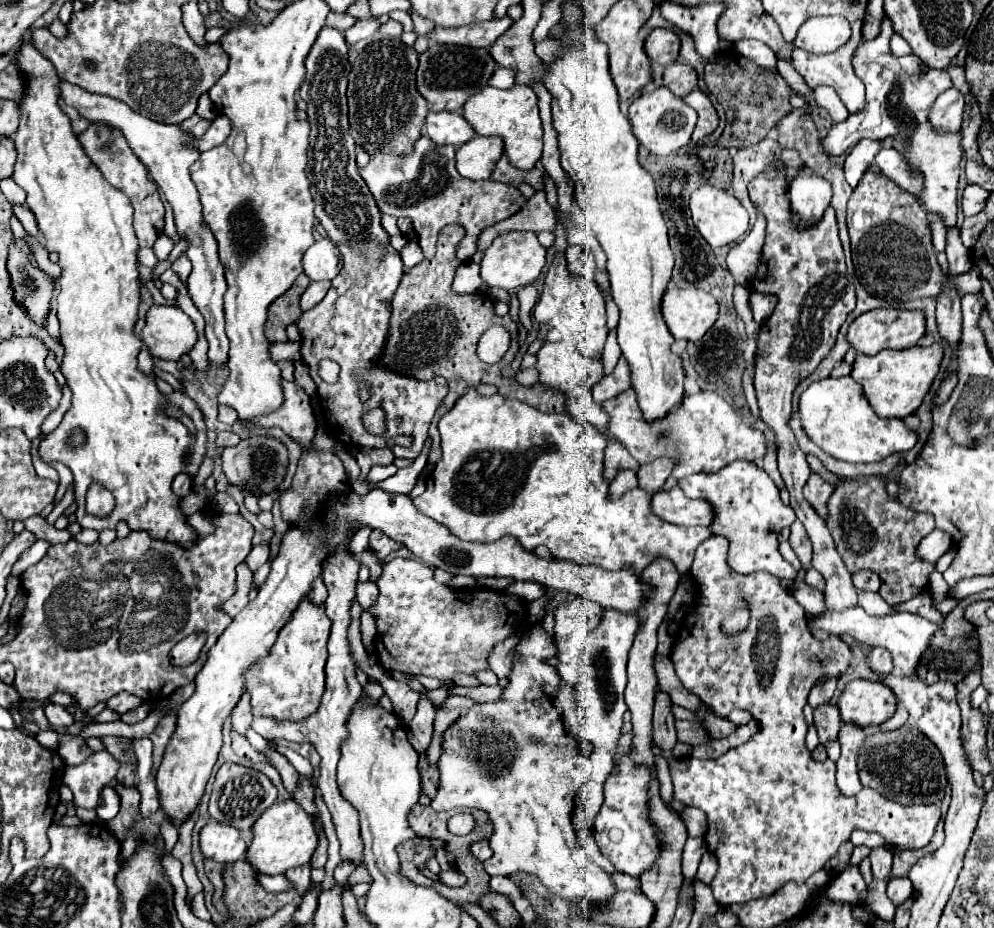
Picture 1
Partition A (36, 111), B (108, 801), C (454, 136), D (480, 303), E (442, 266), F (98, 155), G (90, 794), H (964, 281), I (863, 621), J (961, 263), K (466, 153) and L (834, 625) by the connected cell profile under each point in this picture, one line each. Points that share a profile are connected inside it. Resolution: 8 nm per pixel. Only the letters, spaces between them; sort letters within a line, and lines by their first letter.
A
B
C
D E
F
G
H
I L
J
K

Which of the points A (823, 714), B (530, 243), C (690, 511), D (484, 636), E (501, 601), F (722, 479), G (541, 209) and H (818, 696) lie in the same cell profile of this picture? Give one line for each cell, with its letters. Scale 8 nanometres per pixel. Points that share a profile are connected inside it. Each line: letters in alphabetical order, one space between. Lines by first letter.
A
B
C
D E
F
G
H

